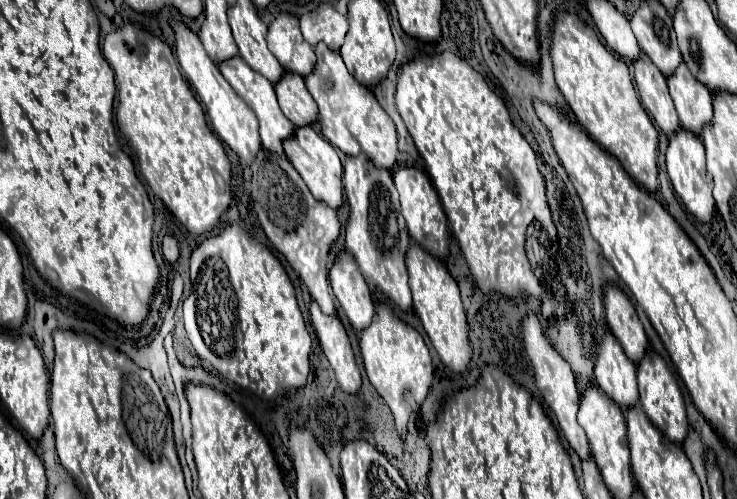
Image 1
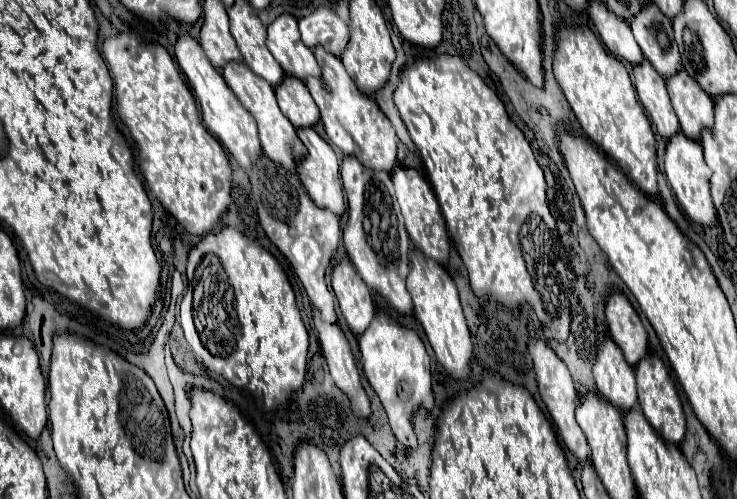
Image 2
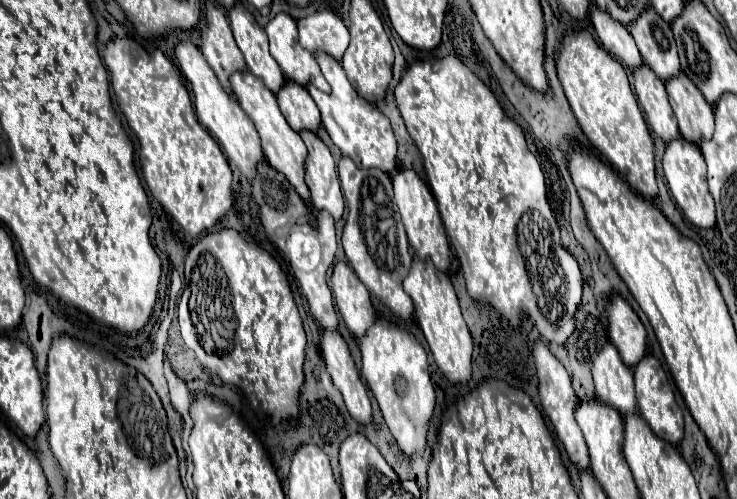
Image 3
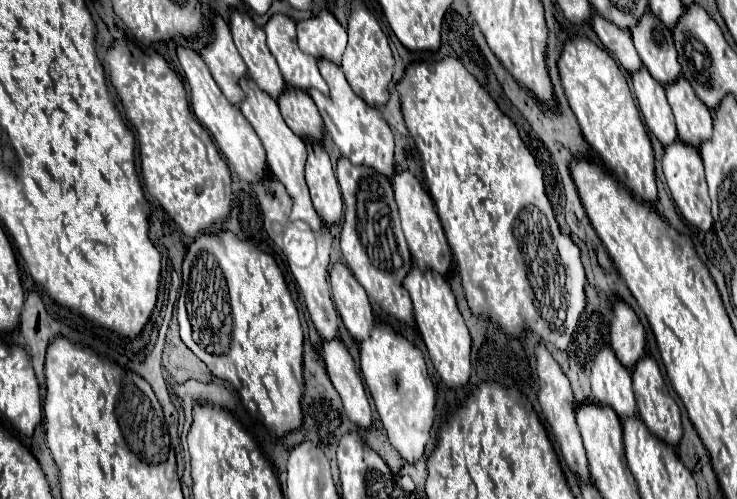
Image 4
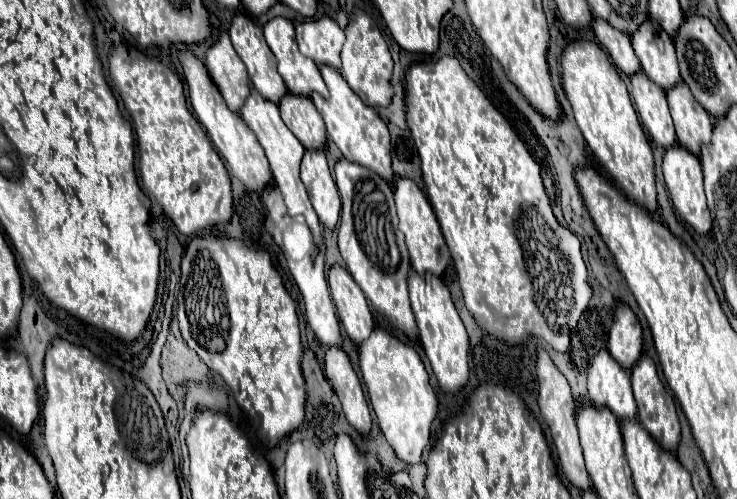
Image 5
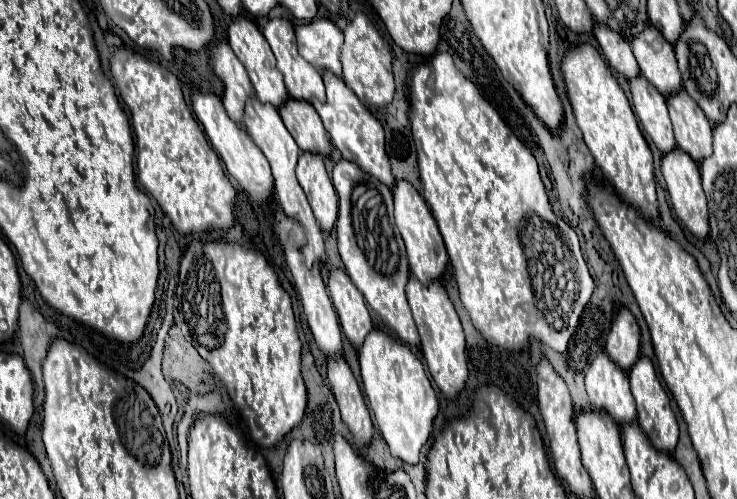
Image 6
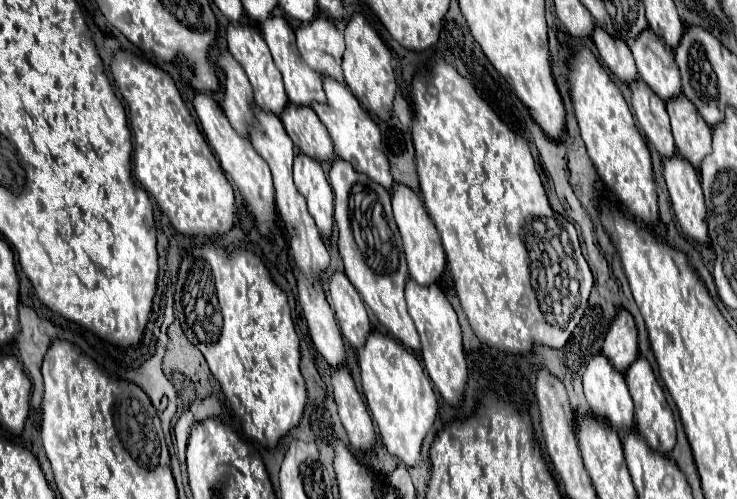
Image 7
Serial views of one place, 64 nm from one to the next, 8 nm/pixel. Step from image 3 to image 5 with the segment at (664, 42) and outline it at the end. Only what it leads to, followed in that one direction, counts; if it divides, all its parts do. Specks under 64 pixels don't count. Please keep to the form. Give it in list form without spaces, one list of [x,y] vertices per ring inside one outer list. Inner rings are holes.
[[[646,20],[632,34],[632,46],[644,74],[662,90],[668,90],[680,82],[680,70],[672,38],[660,28],[658,22]]]

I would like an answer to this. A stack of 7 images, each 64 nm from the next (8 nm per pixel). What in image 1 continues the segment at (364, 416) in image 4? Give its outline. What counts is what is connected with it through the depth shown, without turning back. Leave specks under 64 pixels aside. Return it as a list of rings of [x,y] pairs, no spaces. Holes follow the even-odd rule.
[[[316,302],[310,304],[310,316],[312,316],[316,336],[320,340],[322,352],[334,370],[336,382],[340,384],[340,388],[344,392],[356,394],[360,390],[360,384],[362,384],[360,370],[356,366],[354,352],[352,352],[352,346],[350,346],[350,340],[348,340],[344,326],[340,324],[338,316],[322,314],[322,310]]]

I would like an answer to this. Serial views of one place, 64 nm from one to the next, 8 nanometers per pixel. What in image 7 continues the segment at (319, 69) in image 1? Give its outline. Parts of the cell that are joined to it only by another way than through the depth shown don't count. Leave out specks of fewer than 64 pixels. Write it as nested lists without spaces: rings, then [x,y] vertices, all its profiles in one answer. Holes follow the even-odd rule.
[[[324,78],[324,92],[328,102],[326,104],[312,104],[312,110],[318,114],[320,122],[326,126],[336,154],[350,162],[352,168],[356,168],[356,172],[366,174],[368,178],[376,180],[378,184],[382,184],[386,190],[390,190],[394,186],[392,174],[390,174],[390,166],[388,166],[388,158],[382,150],[382,138],[380,138],[380,130],[376,126],[376,122],[368,116],[368,112],[358,104],[358,100],[354,98],[354,94],[348,90],[348,86],[332,80],[332,78]]]

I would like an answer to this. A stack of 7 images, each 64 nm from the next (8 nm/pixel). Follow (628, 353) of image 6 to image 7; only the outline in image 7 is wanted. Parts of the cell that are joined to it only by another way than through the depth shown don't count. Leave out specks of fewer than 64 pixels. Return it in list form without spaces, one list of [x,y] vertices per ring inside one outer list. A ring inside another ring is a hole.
[[[620,308],[602,346],[602,354],[618,372],[626,372],[628,366],[638,358],[638,332],[634,318],[628,310]]]

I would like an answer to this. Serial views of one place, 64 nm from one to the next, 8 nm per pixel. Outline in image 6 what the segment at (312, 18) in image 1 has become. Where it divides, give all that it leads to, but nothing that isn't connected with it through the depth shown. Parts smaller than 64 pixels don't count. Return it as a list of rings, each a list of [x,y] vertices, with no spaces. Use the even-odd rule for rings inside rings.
[[[318,18],[296,26],[296,40],[300,56],[318,70],[330,70],[342,76],[340,48],[344,42],[342,30],[328,18]]]

